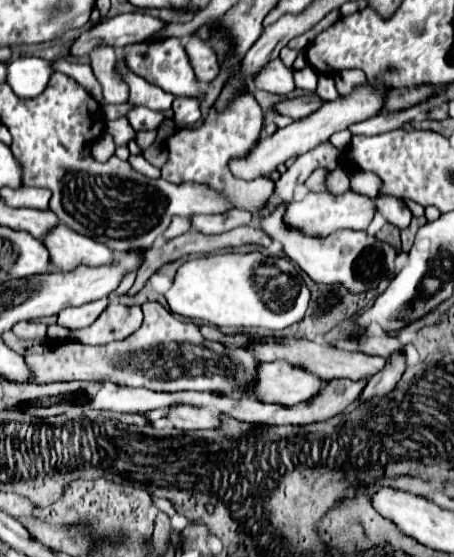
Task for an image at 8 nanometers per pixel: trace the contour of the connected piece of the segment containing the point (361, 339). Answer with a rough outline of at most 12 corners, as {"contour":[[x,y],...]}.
{"contour":[[358,335],[358,351],[384,359],[404,349],[396,337]]}

